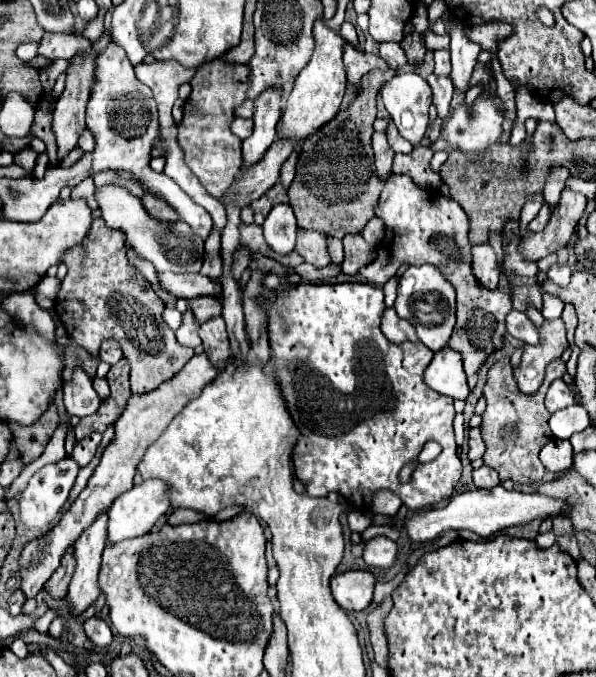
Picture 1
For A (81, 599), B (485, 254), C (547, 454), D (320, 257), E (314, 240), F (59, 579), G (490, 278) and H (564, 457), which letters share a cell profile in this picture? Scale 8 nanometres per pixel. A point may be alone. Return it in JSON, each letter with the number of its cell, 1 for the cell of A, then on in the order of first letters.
{"A":1,"B":2,"C":3,"D":4,"E":4,"F":5,"G":2,"H":3}

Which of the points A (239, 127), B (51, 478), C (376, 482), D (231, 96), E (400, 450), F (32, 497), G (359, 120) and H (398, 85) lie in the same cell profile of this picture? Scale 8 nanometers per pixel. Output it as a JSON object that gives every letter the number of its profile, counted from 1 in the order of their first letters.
{"A":1,"B":2,"C":3,"D":4,"E":3,"F":2,"G":5,"H":6}

